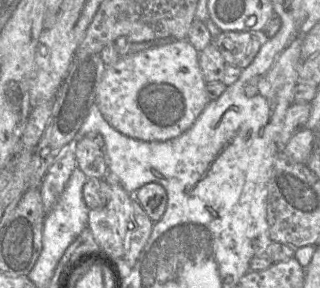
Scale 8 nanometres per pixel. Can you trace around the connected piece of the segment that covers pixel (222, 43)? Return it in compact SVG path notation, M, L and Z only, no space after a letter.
M222 31L212 43L216 45L227 65L243 69L252 62L266 40L264 31Z

